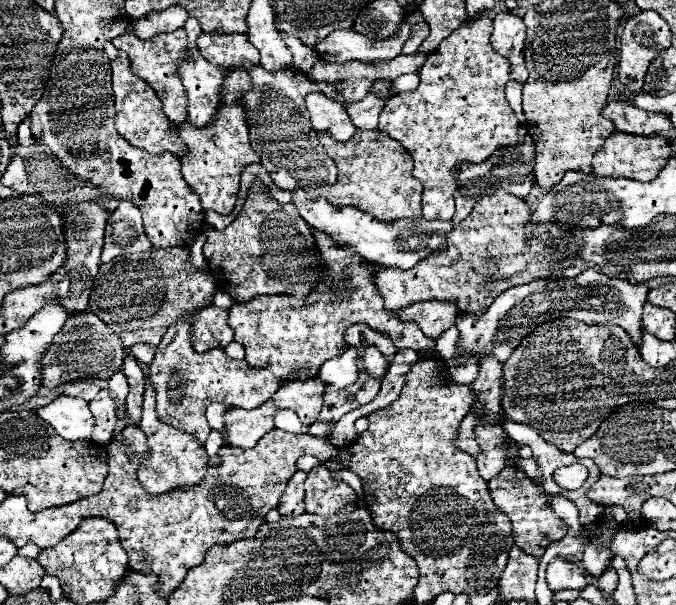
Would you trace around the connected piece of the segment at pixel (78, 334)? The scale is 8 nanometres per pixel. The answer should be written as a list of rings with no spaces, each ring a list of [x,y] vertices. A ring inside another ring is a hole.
[[[91,312],[79,314],[75,316],[75,328],[61,330],[59,336],[55,336],[55,344],[51,344],[47,356],[43,358],[43,386],[53,390],[73,380],[85,380],[85,378],[109,380],[115,372],[121,370],[123,358],[125,358],[125,348],[121,340],[111,332],[111,328]]]

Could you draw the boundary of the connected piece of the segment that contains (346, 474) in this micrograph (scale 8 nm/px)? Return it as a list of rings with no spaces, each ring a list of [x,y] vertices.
[[[343,468],[343,470],[337,470],[337,472],[331,472],[331,476],[333,476],[335,480],[339,480],[339,482],[345,482],[347,486],[351,486],[351,488],[355,490],[355,494],[357,494],[359,498],[363,498],[361,480],[359,480],[359,476],[355,476],[355,472],[351,472],[351,470]]]

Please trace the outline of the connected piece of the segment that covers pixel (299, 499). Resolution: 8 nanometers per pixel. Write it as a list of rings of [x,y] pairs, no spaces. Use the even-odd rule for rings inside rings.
[[[295,472],[293,478],[287,484],[287,490],[283,492],[279,500],[279,514],[281,516],[299,516],[305,514],[305,504],[303,504],[303,482],[307,474],[305,472]]]

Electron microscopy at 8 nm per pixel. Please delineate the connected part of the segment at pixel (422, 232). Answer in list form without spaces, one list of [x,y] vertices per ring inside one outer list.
[[[245,62],[243,68],[247,68],[251,76],[251,90],[247,90],[241,96],[241,106],[247,114],[247,124],[251,132],[251,144],[253,150],[263,154],[261,166],[271,174],[271,180],[277,188],[289,190],[293,194],[293,204],[299,212],[299,216],[315,230],[321,230],[333,238],[337,246],[353,248],[357,256],[361,256],[367,264],[375,266],[395,266],[401,270],[413,268],[419,260],[427,258],[431,252],[439,250],[447,234],[452,230],[451,221],[423,220],[397,220],[386,223],[378,221],[372,215],[352,206],[333,206],[323,196],[323,178],[337,178],[335,162],[325,154],[323,146],[319,144],[317,132],[311,126],[309,112],[305,106],[305,96],[311,92],[323,92],[329,100],[337,100],[345,106],[351,122],[360,129],[373,130],[378,127],[379,114],[385,106],[385,98],[377,94],[367,94],[359,102],[347,104],[337,88],[331,84],[317,84],[313,80],[307,80],[307,76],[297,68],[287,68],[279,72],[267,72],[261,64]]]

